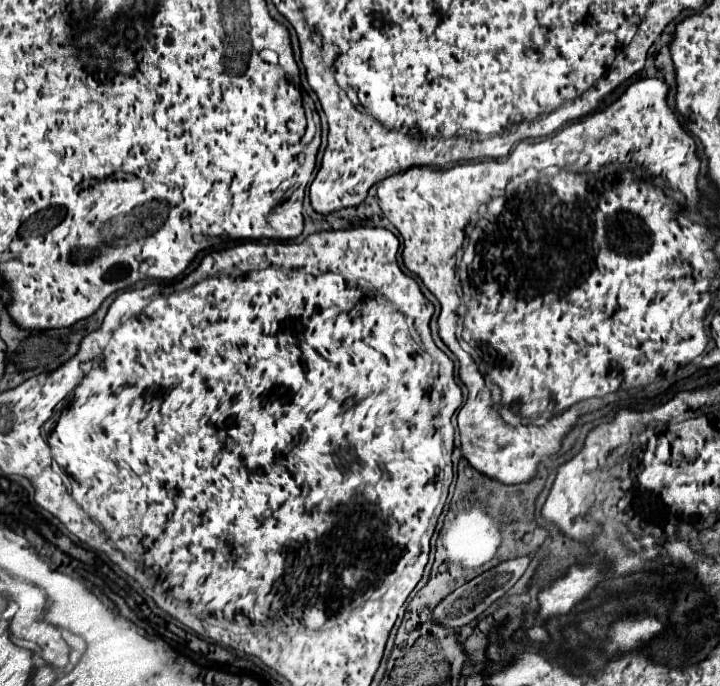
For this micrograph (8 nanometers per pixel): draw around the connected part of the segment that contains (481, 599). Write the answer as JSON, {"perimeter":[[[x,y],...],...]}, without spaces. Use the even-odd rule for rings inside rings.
{"perimeter":[[[524,555],[524,557],[516,557],[516,559],[510,559],[510,561],[502,561],[500,565],[484,571],[482,575],[478,575],[476,579],[464,583],[462,587],[458,587],[456,591],[452,591],[450,595],[446,595],[438,605],[436,609],[432,611],[432,621],[436,625],[442,625],[444,629],[458,629],[462,625],[468,625],[470,621],[474,621],[484,609],[488,609],[494,601],[498,601],[500,597],[504,597],[508,593],[508,589],[524,575],[524,571],[528,569],[530,565],[530,557]]]}

